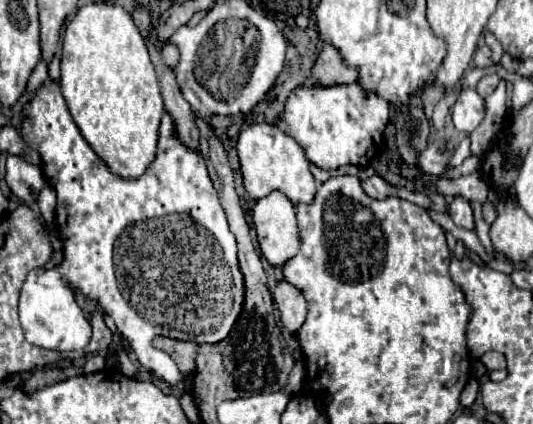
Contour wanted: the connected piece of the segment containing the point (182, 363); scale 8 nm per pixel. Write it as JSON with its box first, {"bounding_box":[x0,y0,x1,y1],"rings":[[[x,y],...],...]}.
{"bounding_box":[176,339,198,375],"rings":[[[176,339],[176,365],[182,375],[188,375],[194,371],[194,357],[196,357],[198,345],[192,341],[178,341]]]}

